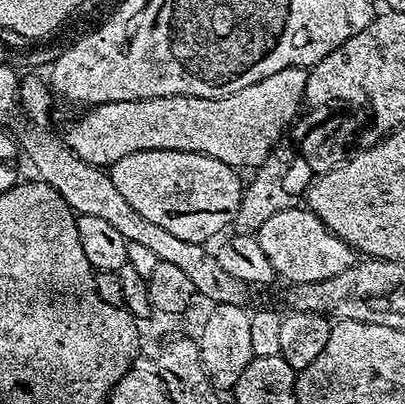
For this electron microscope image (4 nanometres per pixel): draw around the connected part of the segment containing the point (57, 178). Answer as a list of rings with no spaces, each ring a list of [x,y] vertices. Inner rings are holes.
[[[28,127],[32,128],[24,128],[18,132],[18,144],[23,155],[25,152],[29,162],[36,167],[35,175],[43,183],[58,190],[58,194],[62,194],[64,201],[72,207],[77,216],[103,218],[108,225],[115,226],[122,233],[122,238],[126,238],[128,242],[139,242],[142,246],[147,246],[153,254],[158,254],[162,262],[171,262],[173,266],[179,266],[190,278],[190,282],[194,282],[197,293],[212,300],[213,305],[225,304],[242,308],[249,303],[247,300],[251,298],[253,292],[250,285],[233,278],[231,274],[226,274],[226,270],[218,266],[215,255],[211,251],[207,252],[209,249],[205,245],[186,242],[170,234],[170,230],[154,226],[150,218],[142,218],[142,214],[134,210],[130,202],[126,202],[126,198],[122,198],[115,179],[105,169],[78,158],[78,154],[74,154],[63,139],[58,140],[50,133],[42,132],[38,129],[41,127]]]

